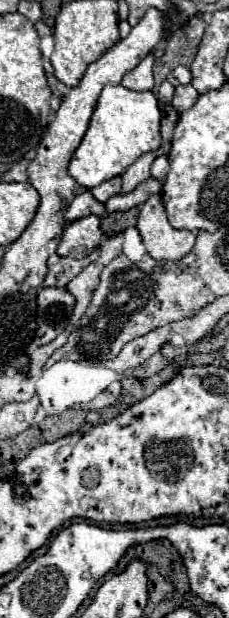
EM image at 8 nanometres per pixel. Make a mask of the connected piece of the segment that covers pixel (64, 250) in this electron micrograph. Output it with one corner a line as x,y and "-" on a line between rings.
96,215
80,217
80,219
66,225
62,241
58,245
58,255
82,259
94,247
98,247
100,237
102,237
100,217
96,217

